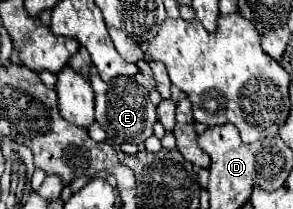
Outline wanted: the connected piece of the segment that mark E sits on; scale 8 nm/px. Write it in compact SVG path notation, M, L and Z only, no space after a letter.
M92 65L90 83L92 83L94 95L96 95L96 107L94 107L96 121L118 145L122 145L122 143L140 145L152 135L152 127L158 121L156 107L152 105L148 91L142 85L138 85L134 77L116 77L110 83L104 83L100 79L96 67Z

